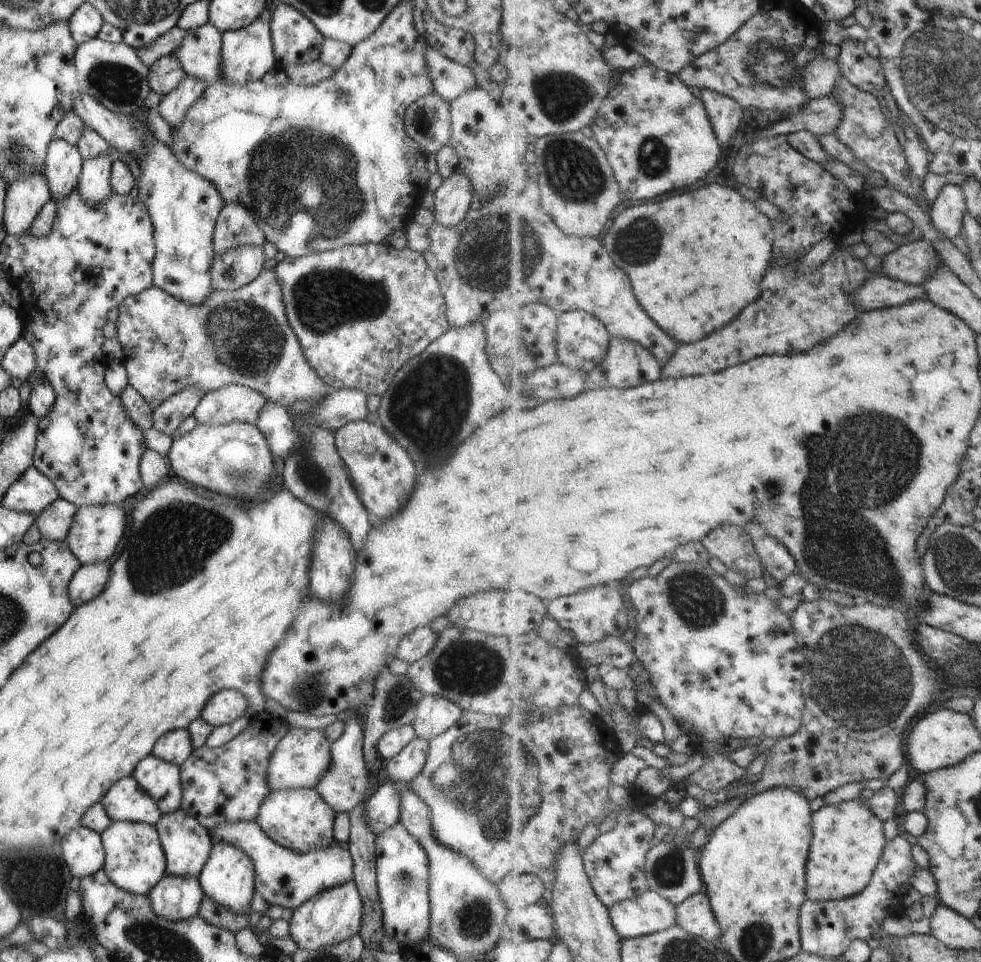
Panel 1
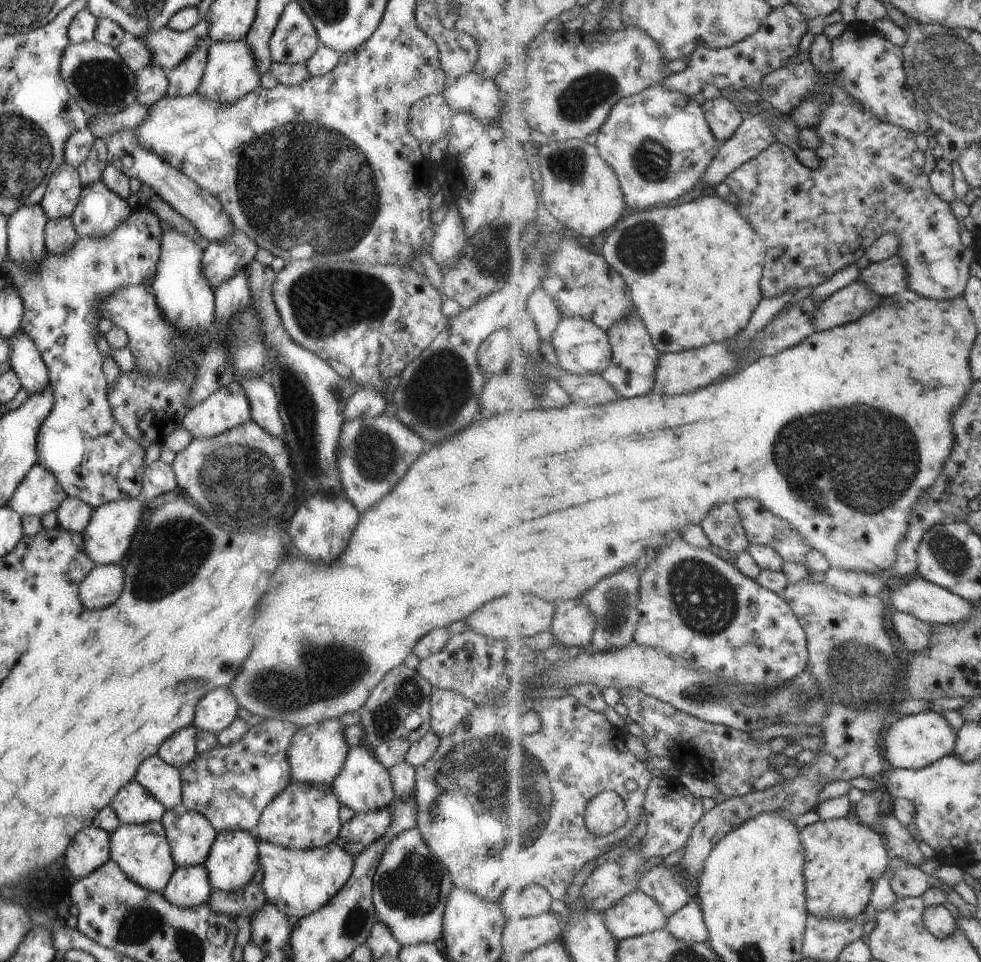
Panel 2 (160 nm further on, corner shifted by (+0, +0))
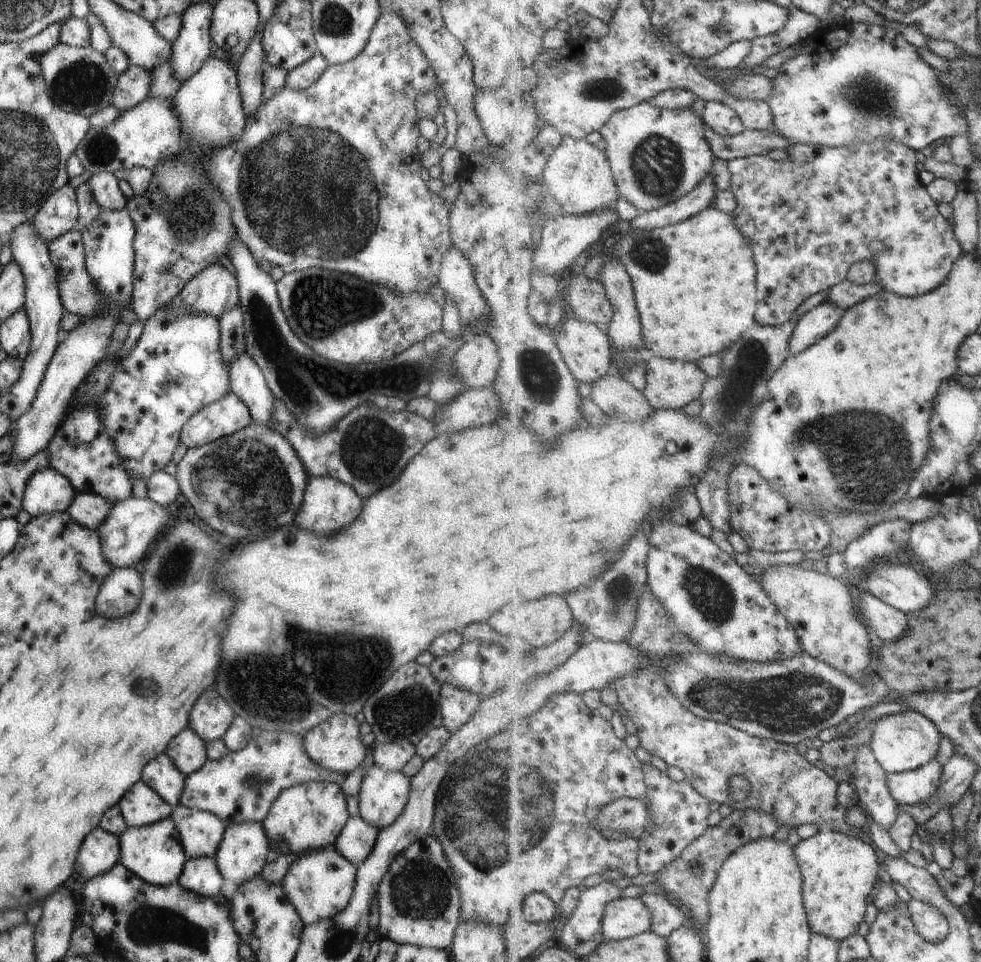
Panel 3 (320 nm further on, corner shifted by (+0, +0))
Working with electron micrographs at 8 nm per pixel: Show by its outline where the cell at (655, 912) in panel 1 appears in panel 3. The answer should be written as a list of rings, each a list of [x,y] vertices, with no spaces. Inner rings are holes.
[[[619,897],[607,903],[603,932],[605,940],[620,941],[651,931],[653,921],[641,898]]]

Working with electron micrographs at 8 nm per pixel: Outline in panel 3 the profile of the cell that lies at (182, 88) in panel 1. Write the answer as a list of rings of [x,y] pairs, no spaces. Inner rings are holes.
[[[207,1],[190,4],[181,14],[181,26],[170,42],[169,62],[181,82],[205,62],[210,51],[209,34],[212,5]]]

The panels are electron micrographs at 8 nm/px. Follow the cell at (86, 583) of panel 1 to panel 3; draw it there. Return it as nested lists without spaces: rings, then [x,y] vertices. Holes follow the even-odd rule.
[[[114,567],[98,588],[94,614],[103,618],[123,618],[137,608],[141,595],[137,568]]]

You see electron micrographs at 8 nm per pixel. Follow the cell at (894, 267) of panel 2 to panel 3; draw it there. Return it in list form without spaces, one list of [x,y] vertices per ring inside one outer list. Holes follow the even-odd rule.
[[[845,280],[829,290],[824,302],[846,311],[868,299],[871,295],[879,294],[881,291],[885,290],[876,280],[863,286]]]

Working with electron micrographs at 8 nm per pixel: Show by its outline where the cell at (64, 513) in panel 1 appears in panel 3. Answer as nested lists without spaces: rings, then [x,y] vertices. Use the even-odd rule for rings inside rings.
[[[76,492],[65,511],[78,525],[96,529],[105,520],[113,505],[113,501],[102,496]]]

